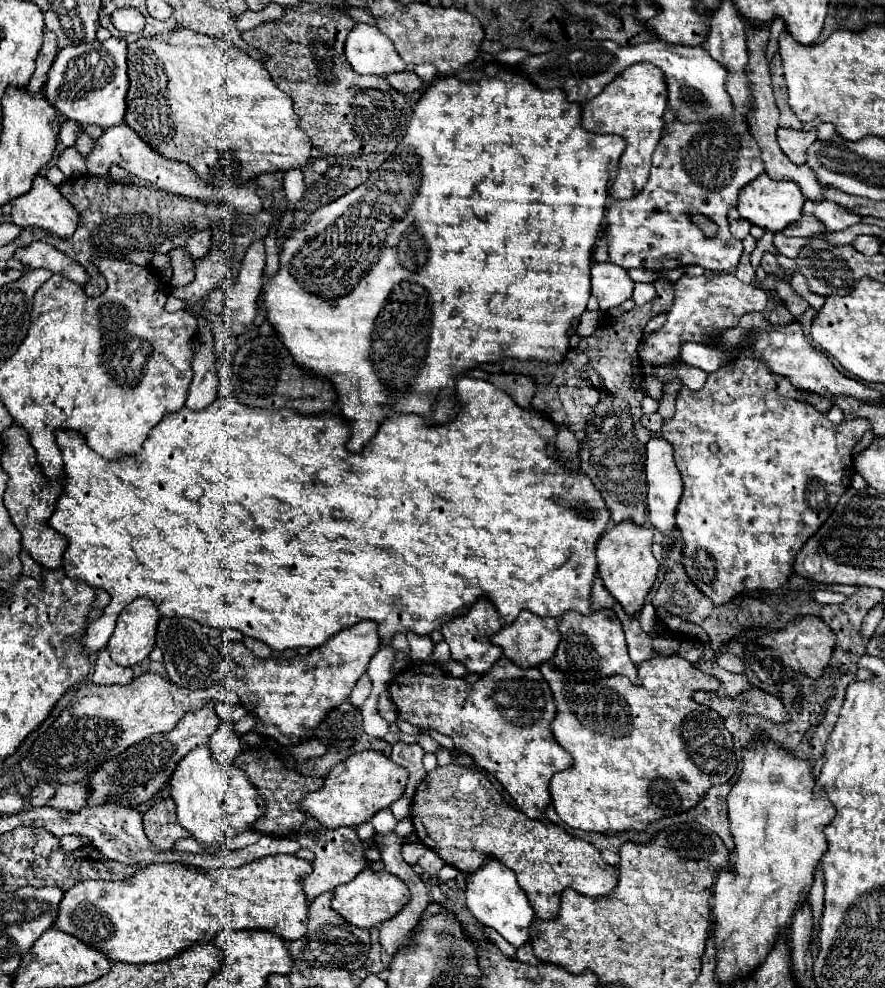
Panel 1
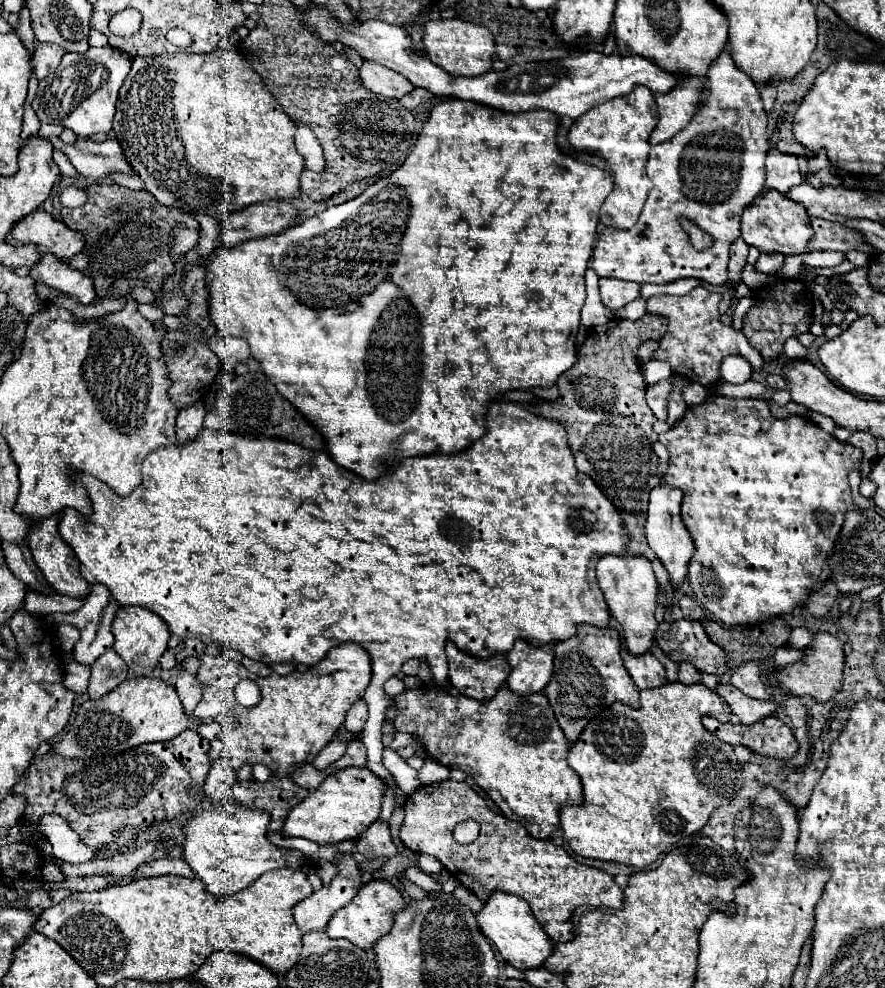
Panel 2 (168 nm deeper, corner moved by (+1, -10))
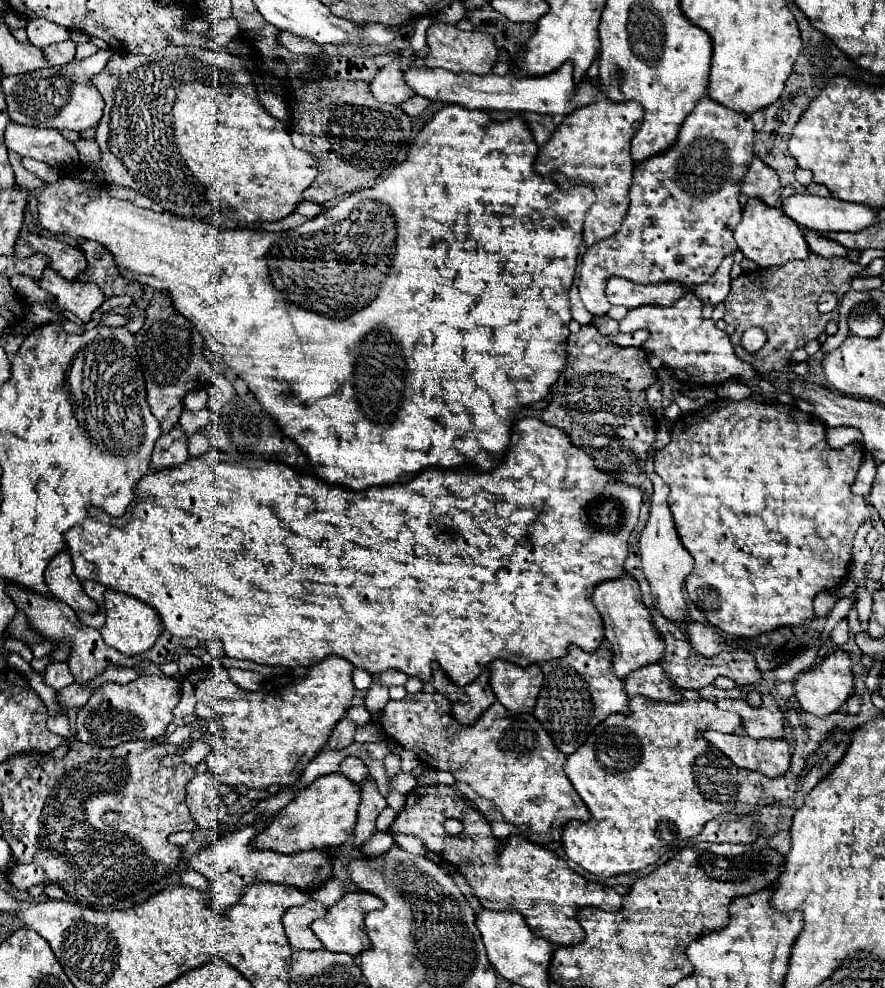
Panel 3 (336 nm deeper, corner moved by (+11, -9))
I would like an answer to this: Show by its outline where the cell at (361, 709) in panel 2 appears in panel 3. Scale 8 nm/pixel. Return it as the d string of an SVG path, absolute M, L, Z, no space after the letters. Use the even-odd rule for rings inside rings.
M343 719L337 723L337 727L333 729L331 737L329 737L329 743L327 747L333 749L333 751L341 751L345 747L349 747L353 743L353 733L355 733L355 723L349 721L349 719Z

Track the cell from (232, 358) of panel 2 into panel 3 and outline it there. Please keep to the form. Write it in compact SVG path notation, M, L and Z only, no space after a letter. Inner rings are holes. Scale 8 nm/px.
M217 375L217 377L209 383L207 393L209 393L207 409L211 409L213 413L219 413L219 411L223 409L223 405L225 405L227 401L231 401L231 397L235 397L233 385L231 385L223 375Z

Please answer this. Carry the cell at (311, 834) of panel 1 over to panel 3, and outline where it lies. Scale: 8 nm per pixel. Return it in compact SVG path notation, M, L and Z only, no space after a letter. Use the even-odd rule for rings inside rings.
M307 901L301 907L291 907L283 915L283 927L289 939L289 945L293 949L303 949L303 951L317 951L323 949L323 943L311 933L311 923L319 917L323 917L327 909L317 903L317 901Z

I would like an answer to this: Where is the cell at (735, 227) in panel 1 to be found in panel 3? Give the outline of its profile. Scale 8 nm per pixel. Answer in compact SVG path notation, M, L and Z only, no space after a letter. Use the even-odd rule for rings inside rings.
M725 257L723 265L715 271L715 275L707 283L701 283L693 289L693 293L705 305L717 305L717 303L725 301L725 297L729 293L729 283L731 283L731 277L729 277L731 265L733 265L733 257Z

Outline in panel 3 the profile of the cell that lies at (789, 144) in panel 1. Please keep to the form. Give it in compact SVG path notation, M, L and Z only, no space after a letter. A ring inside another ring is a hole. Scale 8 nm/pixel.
M755 157L741 179L741 197L739 203L741 207L747 203L747 199L757 197L769 207L777 207L781 201L781 185L777 173L767 167L759 157Z

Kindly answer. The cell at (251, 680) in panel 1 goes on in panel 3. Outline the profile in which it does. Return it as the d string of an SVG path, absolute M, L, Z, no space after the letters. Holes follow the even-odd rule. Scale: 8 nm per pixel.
M327 657L327 661L321 661L319 665L313 665L305 677L297 677L297 675L281 675L281 677L275 677L275 679L269 679L267 683L263 683L261 691L255 691L255 693L249 693L241 687L237 687L229 675L227 675L227 669L211 669L211 667L203 667L199 671L193 671L189 673L183 681L181 681L181 701L177 703L173 715L175 717L189 717L189 715L195 715L195 717L203 717L207 719L207 729L203 733L203 741L209 743L209 755L205 757L205 763L209 767L209 773L213 773L213 777L225 785L247 785L249 789L267 789L271 785L293 785L295 781L299 781L299 777L303 775L303 769L309 765L309 761L325 747L333 727L345 717L345 711L351 707L351 699L355 697L355 687L353 687L353 681L351 681L351 673L353 673L353 665L349 661L343 661L341 657Z

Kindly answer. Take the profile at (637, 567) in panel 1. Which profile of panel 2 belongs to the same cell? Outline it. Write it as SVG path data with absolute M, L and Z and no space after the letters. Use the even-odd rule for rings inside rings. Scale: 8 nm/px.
M605 554L597 562L597 582L605 596L605 602L615 614L617 622L623 626L625 642L631 654L645 654L655 640L655 604L657 604L657 578L653 574L651 562L645 556L629 554Z

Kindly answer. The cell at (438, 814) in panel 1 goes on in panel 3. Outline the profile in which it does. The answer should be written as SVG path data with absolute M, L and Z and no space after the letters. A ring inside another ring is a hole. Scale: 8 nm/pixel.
M449 785L415 787L407 795L403 811L395 817L391 831L417 835L425 847L445 857L453 867L459 869L459 873L463 873L485 909L519 911L525 917L527 927L553 945L571 947L579 941L585 941L585 931L577 921L579 909L591 905L607 911L619 911L623 907L621 895L619 901L609 901L605 897L607 887L583 879L571 871L561 857L537 843L531 843L523 835L509 837L505 849L497 851L499 841L493 837L485 817L465 803L463 797L455 795L453 787ZM447 819L457 819L463 823L463 833L459 837L451 837L445 831L443 823Z

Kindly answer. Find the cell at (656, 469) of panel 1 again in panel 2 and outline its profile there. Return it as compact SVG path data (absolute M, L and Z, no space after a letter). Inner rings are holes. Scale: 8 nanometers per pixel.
M655 486L651 490L651 496L649 496L649 512L647 512L647 522L645 522L647 542L653 548L653 552L657 554L657 558L661 560L661 564L667 568L667 572L669 572L671 582L673 582L675 588L685 580L687 564L689 564L689 560L693 556L691 536L685 530L685 526L681 522L681 514L679 514L681 498L683 498L683 492L679 488L673 488L673 486Z

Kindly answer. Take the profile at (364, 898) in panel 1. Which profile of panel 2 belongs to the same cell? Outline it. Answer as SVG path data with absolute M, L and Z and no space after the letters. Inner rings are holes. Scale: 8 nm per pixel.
M371 880L361 886L357 896L345 908L333 914L333 918L327 924L327 934L329 938L347 938L355 946L361 946L363 950L373 948L375 942L391 930L395 912L399 912L401 908L407 908L407 902L403 900L401 892L391 882Z

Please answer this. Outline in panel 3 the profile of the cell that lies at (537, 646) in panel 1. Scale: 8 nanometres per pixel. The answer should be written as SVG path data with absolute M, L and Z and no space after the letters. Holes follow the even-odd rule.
M493 661L489 671L489 685L497 695L497 701L507 707L511 715L533 711L543 685L543 673L537 665L519 669L509 661Z

